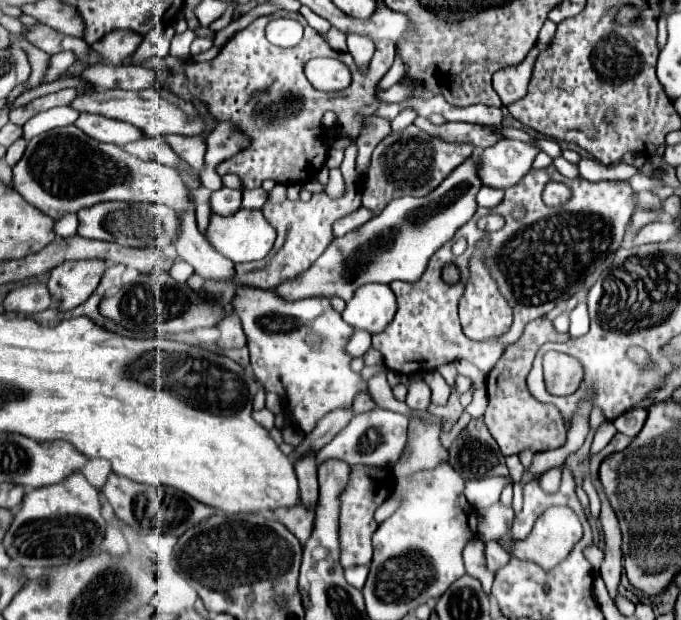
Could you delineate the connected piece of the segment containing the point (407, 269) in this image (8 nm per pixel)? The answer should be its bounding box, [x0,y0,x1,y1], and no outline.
[273,156,483,302]

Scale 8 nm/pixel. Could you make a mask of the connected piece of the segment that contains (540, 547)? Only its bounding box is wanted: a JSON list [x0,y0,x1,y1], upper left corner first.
[513,506,583,571]

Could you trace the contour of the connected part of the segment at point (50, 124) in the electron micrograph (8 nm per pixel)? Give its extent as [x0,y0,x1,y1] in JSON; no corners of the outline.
[23,106,79,140]

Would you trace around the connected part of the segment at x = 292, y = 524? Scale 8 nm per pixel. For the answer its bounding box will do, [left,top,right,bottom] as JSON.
[273,500,315,544]

